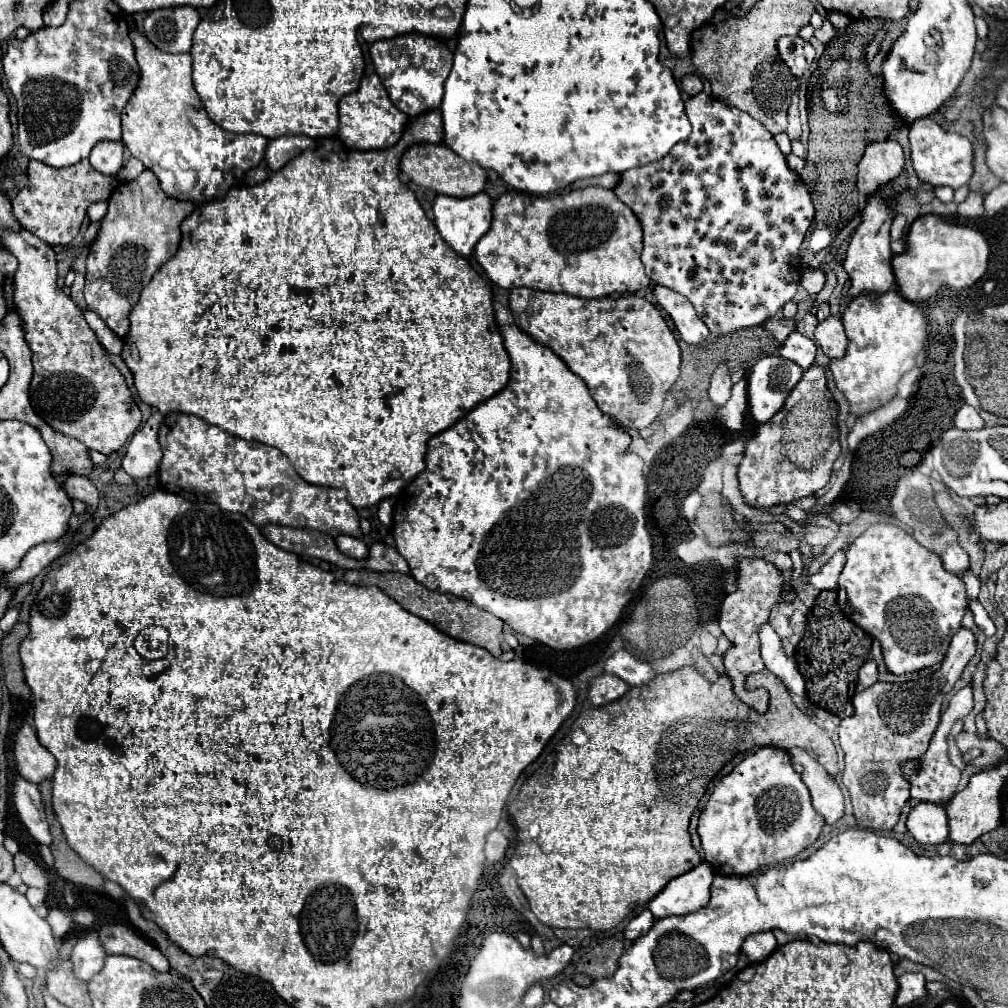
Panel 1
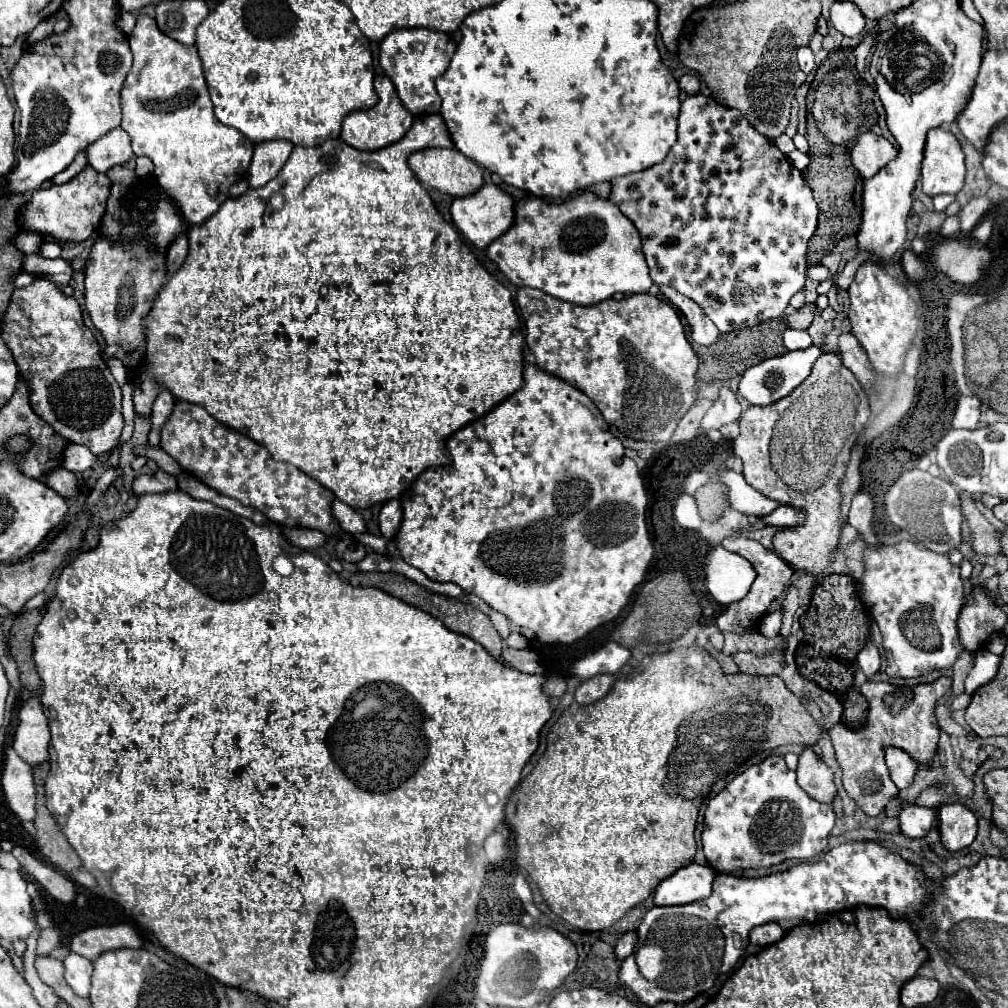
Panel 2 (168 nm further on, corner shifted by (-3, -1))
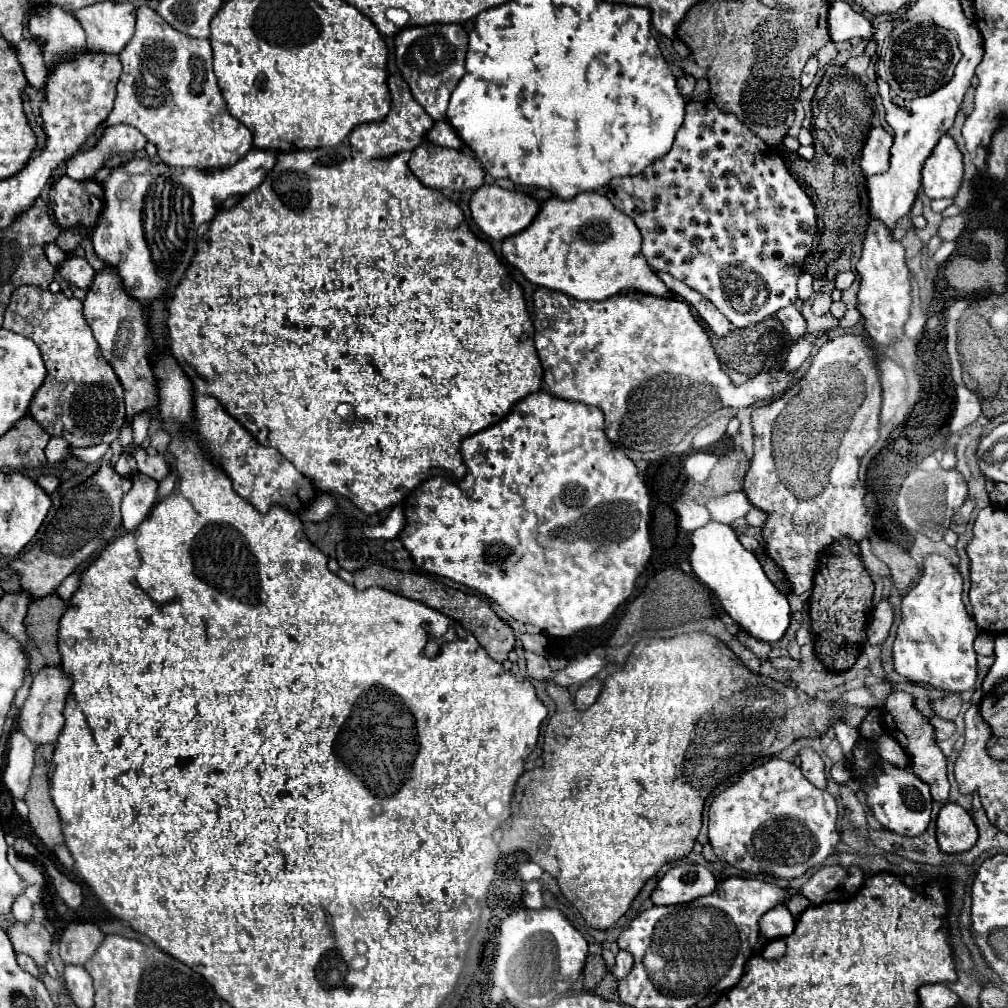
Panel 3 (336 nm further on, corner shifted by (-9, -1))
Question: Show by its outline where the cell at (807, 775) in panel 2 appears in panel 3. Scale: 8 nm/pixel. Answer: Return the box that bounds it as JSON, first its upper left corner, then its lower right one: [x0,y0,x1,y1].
[800,748,826,788]

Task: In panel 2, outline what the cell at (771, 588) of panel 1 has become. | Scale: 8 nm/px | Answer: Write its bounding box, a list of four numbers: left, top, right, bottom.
[716,536,792,632]

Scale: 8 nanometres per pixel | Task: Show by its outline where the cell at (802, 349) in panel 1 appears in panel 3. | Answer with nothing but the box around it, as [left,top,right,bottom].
[776,306,808,342]

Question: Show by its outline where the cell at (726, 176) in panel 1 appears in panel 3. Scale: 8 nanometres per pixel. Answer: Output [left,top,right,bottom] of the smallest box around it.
[606,100,818,328]

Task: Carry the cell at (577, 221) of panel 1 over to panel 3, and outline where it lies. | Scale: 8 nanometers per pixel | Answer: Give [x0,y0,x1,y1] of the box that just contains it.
[502,192,672,302]

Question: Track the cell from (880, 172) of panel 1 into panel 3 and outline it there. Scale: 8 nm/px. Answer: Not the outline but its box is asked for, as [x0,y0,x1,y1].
[860,128,892,176]

